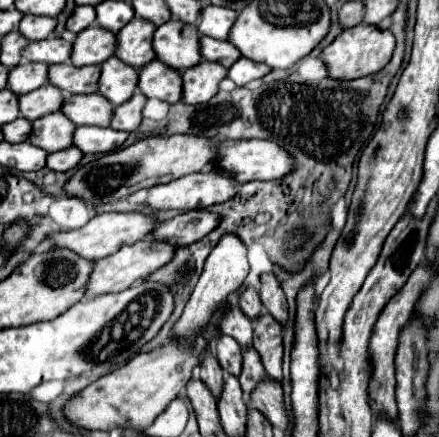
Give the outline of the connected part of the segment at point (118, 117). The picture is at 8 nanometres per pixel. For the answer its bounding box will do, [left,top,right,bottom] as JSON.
[110,91,146,131]

